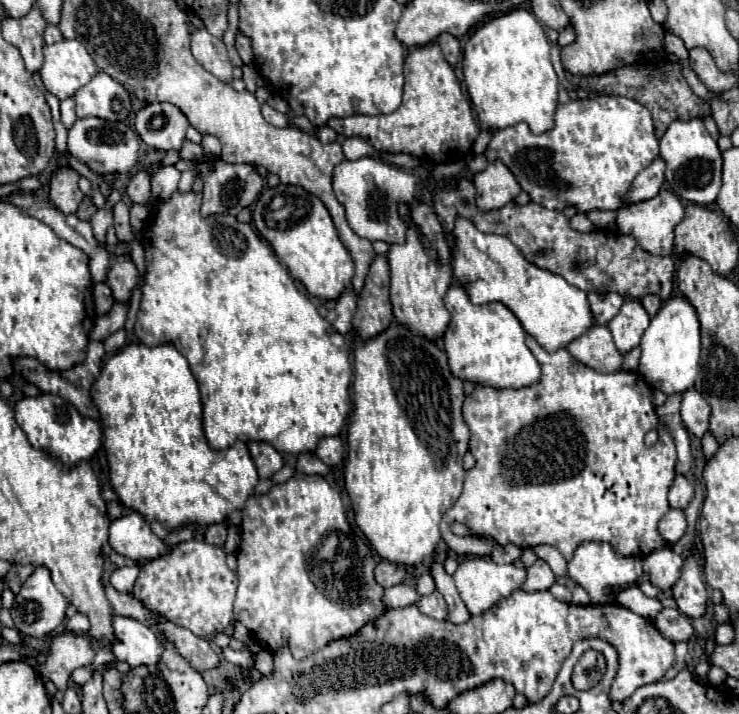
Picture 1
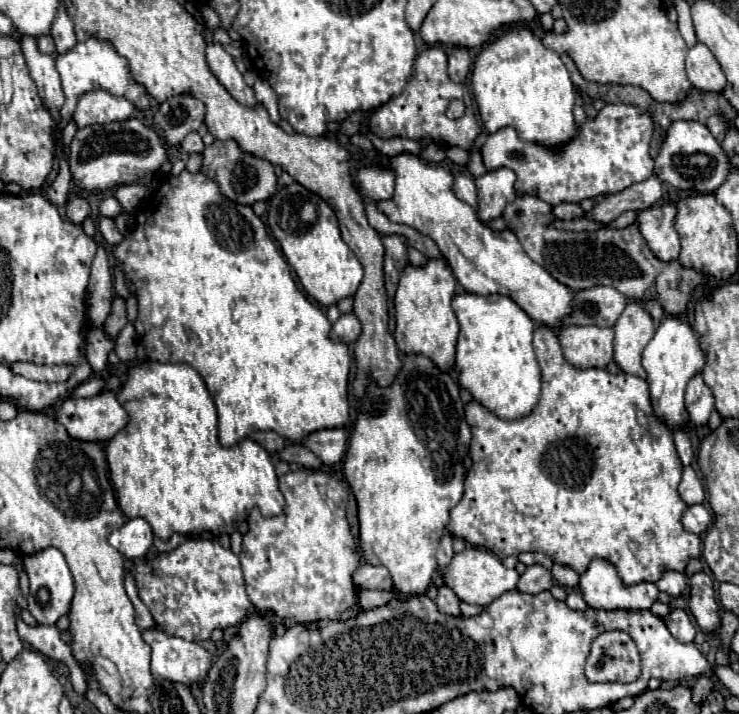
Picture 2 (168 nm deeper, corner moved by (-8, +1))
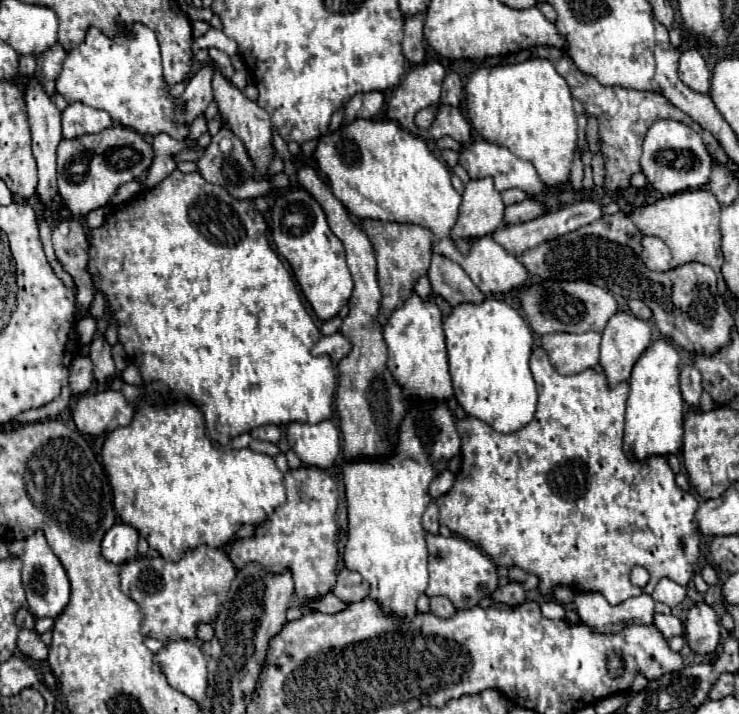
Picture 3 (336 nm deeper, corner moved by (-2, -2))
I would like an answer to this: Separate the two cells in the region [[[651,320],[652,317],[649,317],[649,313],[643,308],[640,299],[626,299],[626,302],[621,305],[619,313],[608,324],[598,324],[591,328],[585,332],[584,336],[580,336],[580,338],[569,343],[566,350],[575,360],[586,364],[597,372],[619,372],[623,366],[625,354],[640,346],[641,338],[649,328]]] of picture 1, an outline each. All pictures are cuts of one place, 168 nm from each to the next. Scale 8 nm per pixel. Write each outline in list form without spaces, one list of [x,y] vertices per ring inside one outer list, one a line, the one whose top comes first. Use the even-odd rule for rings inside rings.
[[[626,299],[619,313],[606,325],[619,351],[626,354],[640,346],[641,338],[651,320],[652,317],[649,317],[640,299]]]
[[[598,324],[576,338],[566,350],[578,362],[582,362],[597,372],[619,372],[623,366],[625,354],[621,353],[613,341],[613,335],[607,325]]]

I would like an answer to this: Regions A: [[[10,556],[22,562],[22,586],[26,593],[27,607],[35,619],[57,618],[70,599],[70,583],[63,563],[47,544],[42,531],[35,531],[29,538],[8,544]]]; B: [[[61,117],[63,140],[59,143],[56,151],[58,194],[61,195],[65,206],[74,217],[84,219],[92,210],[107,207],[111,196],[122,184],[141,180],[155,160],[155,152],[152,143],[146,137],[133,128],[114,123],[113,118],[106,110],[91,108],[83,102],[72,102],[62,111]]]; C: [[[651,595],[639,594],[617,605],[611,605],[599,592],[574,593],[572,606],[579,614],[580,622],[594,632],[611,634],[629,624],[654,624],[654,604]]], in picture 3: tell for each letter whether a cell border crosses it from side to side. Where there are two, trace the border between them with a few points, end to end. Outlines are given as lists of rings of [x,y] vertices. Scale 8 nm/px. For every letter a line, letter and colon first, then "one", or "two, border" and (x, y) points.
A: one
B: two, border (114, 125), (96, 133), (83, 133), (75, 137), (63, 138)
C: one

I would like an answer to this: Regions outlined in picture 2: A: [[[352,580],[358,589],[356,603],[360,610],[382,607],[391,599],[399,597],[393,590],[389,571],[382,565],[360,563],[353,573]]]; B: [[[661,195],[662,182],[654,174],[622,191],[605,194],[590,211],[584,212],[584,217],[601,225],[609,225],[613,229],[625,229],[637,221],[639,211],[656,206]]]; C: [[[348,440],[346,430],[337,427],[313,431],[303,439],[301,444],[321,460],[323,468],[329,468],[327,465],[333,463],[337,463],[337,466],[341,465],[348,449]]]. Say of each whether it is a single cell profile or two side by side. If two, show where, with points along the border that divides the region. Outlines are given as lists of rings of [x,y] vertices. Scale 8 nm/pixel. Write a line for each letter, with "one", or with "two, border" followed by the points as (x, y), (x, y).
A: two, border (358, 590), (375, 590), (392, 590)
B: two, border (637, 212), (629, 208), (624, 210), (608, 224)
C: one

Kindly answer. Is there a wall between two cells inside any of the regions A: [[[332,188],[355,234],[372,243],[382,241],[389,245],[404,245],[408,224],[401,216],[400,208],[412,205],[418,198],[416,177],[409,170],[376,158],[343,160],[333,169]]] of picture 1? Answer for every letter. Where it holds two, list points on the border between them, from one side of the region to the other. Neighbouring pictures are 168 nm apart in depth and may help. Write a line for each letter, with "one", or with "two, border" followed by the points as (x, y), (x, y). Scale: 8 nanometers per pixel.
A: one

